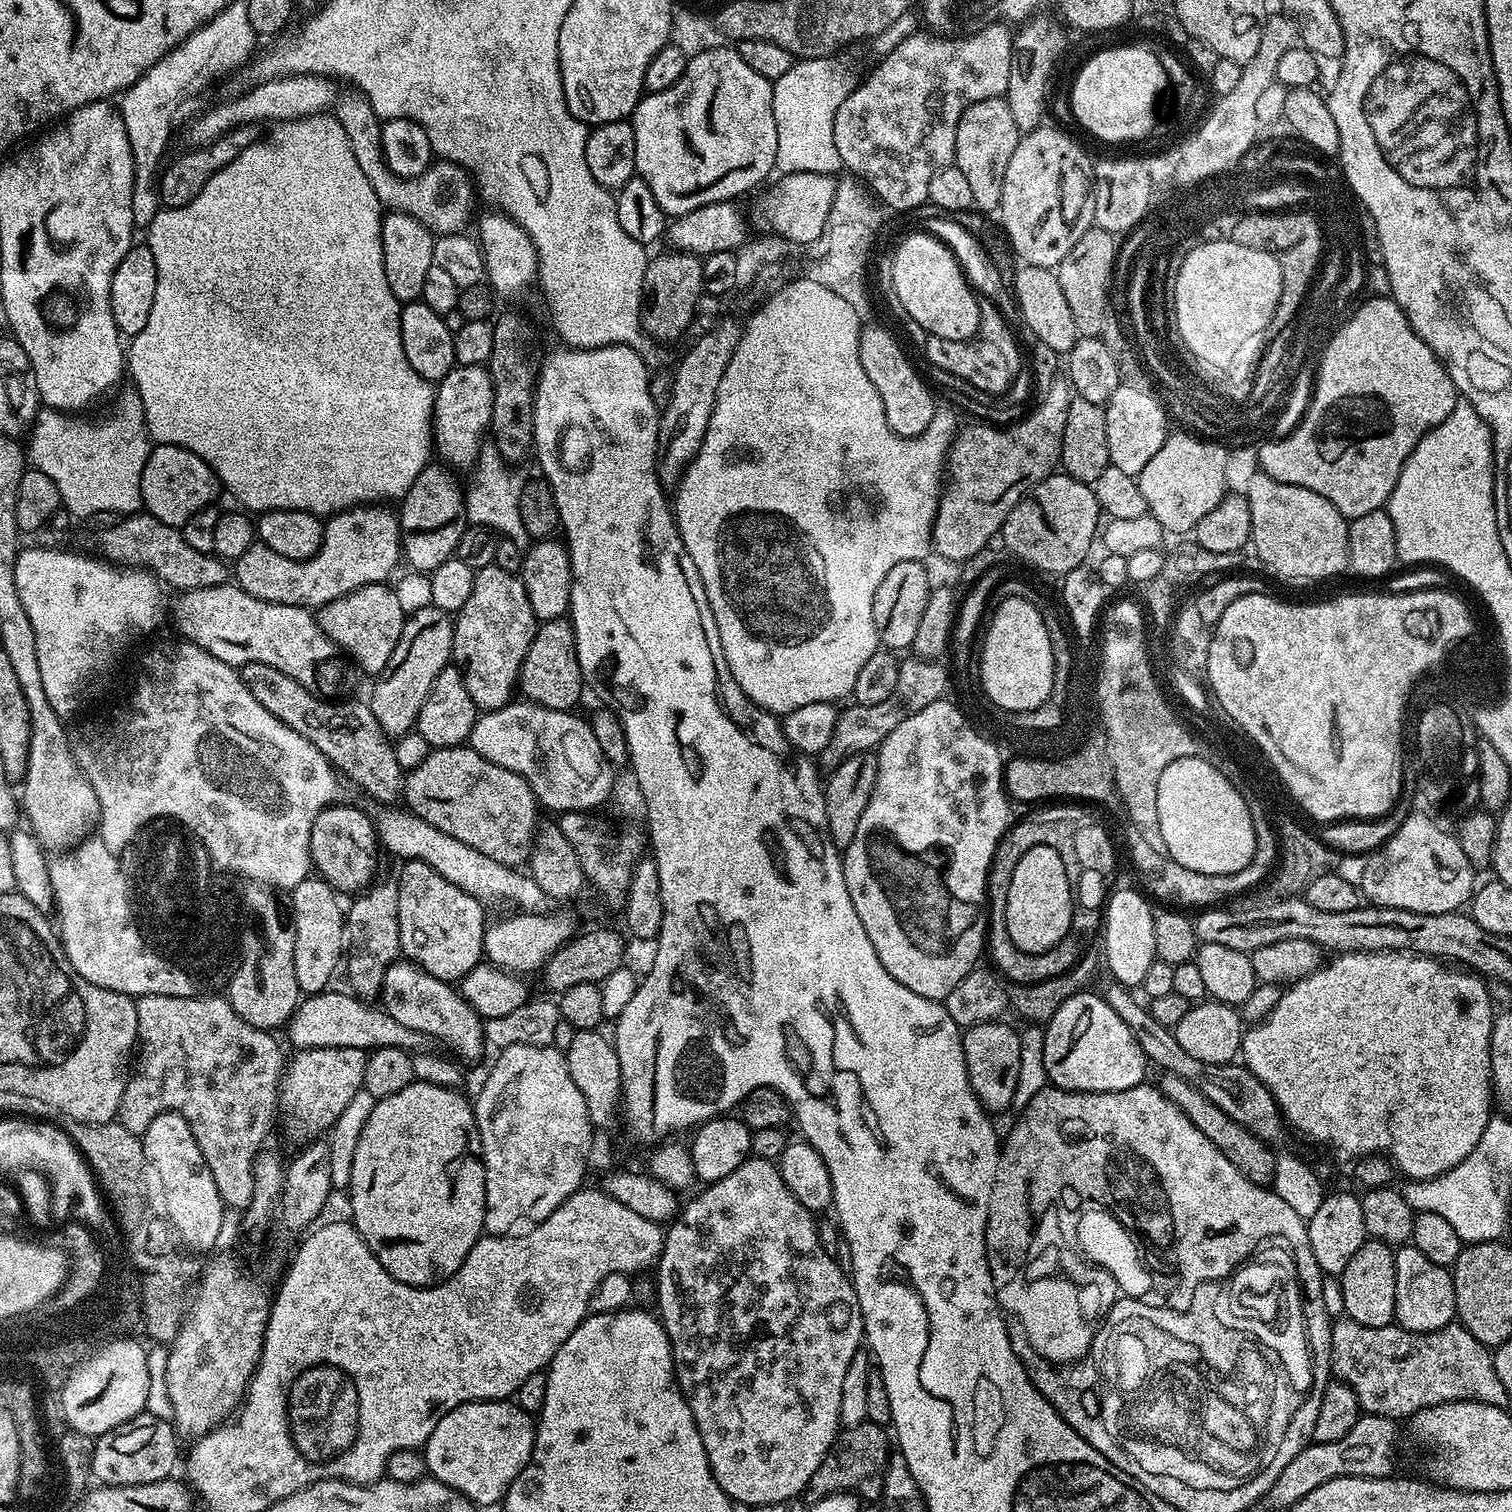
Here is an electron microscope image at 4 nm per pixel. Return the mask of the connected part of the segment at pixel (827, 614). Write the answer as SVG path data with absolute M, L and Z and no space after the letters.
M797 278L757 308L760 309L749 318L748 324L746 320L743 325L734 358L730 358L730 366L718 386L716 405L710 414L702 446L675 489L674 515L682 542L690 558L694 558L694 566L702 578L702 586L718 626L722 654L726 654L726 666L730 666L734 682L742 686L746 698L754 701L759 708L783 714L798 710L798 706L810 706L810 702L830 704L840 702L843 696L851 697L854 681L862 666L878 650L872 617L876 588L882 586L882 578L886 578L898 562L920 560L932 548L932 523L936 517L936 503L940 501L942 473L946 468L948 451L956 439L958 423L954 413L940 410L930 426L914 438L899 436L890 430L886 410L882 410L882 398L878 398L878 390L874 390L870 378L866 378L862 358L858 358L862 319L834 291L812 279Z

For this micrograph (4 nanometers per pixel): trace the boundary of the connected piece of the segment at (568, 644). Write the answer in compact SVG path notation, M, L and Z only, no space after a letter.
M567 619L545 620L536 629L526 658L520 667L518 692L527 703L540 704L550 710L567 712L575 709L580 700L580 688L585 687L584 676L576 657L576 635Z

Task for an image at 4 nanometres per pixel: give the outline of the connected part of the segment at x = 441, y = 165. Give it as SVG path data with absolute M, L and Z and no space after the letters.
M350 90L339 97L334 115L342 122L342 130L346 130L346 138L350 138L350 150L354 150L354 158L358 158L358 166L362 166L362 174L370 178L370 186L374 186L374 194L378 194L381 205L393 212L405 212L407 216L416 216L434 234L445 236L467 229L468 219L476 208L477 189L469 169L453 164L450 160L437 159L428 165L420 176L403 180L395 176L388 163L384 161L384 147L380 141L382 121L374 114L370 102L359 90Z

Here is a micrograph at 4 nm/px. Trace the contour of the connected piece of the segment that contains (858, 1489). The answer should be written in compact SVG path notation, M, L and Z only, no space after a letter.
M864 1421L858 1426L844 1428L838 1435L826 1458L818 1470L811 1475L811 1480L804 1491L807 1503L816 1503L822 1498L833 1496L836 1492L852 1491L865 1501L882 1498L882 1482L886 1462L892 1453L890 1436L887 1429L876 1423Z

